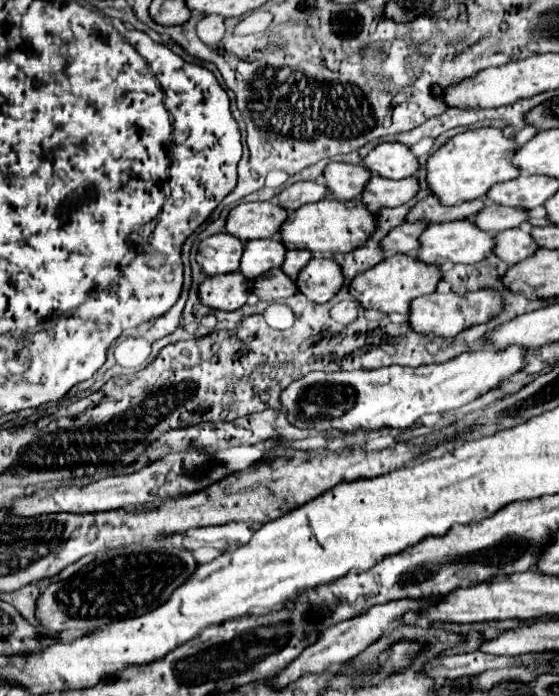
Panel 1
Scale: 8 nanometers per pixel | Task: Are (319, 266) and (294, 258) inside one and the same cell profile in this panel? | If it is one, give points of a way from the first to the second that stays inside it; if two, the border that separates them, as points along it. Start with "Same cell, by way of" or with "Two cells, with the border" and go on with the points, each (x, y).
Two cells, with the border (296, 280), (297, 276), (302, 272), (302, 269), (304, 269), (304, 267), (306, 267), (306, 265), (312, 260), (312, 257), (314, 255)

